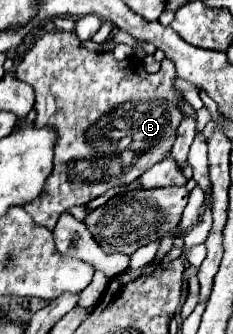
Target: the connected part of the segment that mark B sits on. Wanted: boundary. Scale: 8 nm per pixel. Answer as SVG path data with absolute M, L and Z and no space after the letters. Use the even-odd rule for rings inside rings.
M54 31L38 37L34 47L24 55L22 63L16 67L16 77L20 81L30 83L36 91L36 103L34 103L34 109L38 113L36 125L42 127L48 123L58 131L54 171L46 181L44 193L40 195L40 199L24 205L26 213L34 219L34 223L48 229L52 229L56 225L56 219L70 207L86 205L118 185L128 185L136 181L146 169L160 163L170 153L170 147L176 141L178 125L184 119L184 113L180 111L180 103L186 103L186 99L174 85L176 67L172 59L164 59L160 71L148 75L142 63L136 61L136 57L116 61L112 53L92 53L80 45L76 33ZM46 89L54 95L54 103L56 103L54 113L42 109L42 93L46 93Z

